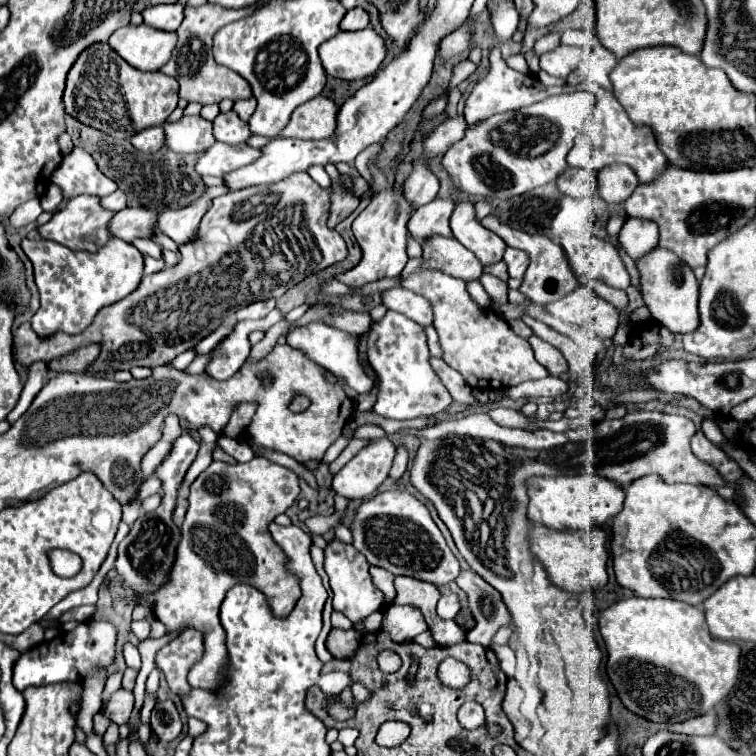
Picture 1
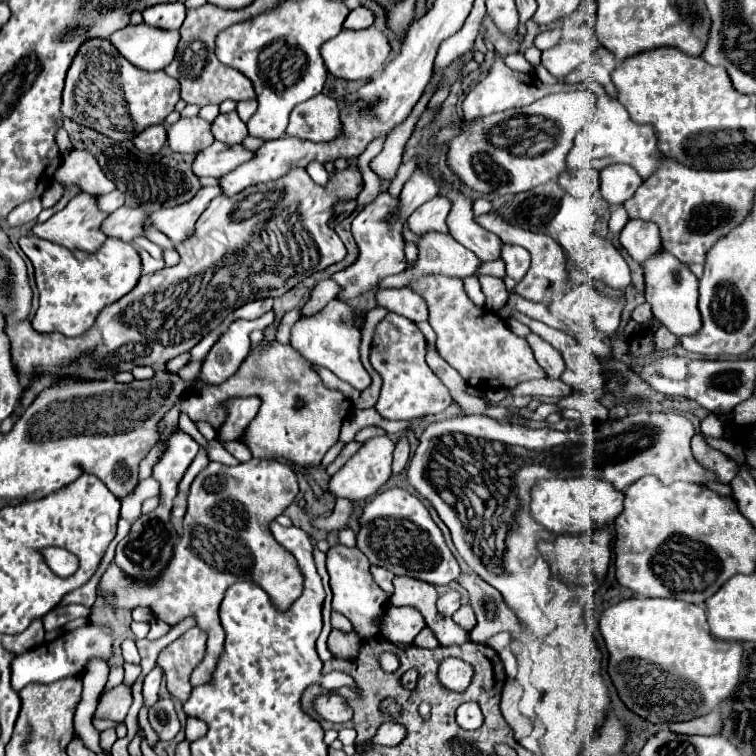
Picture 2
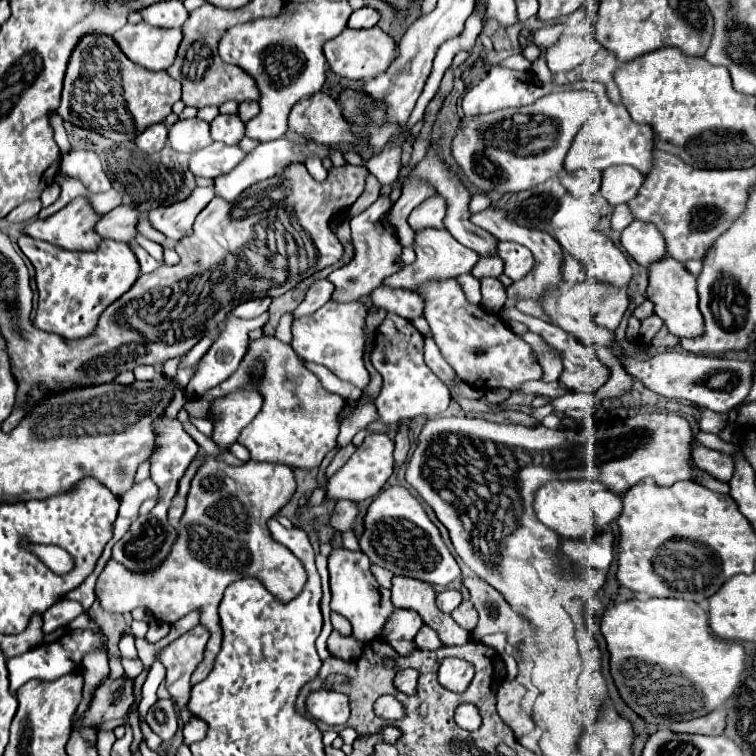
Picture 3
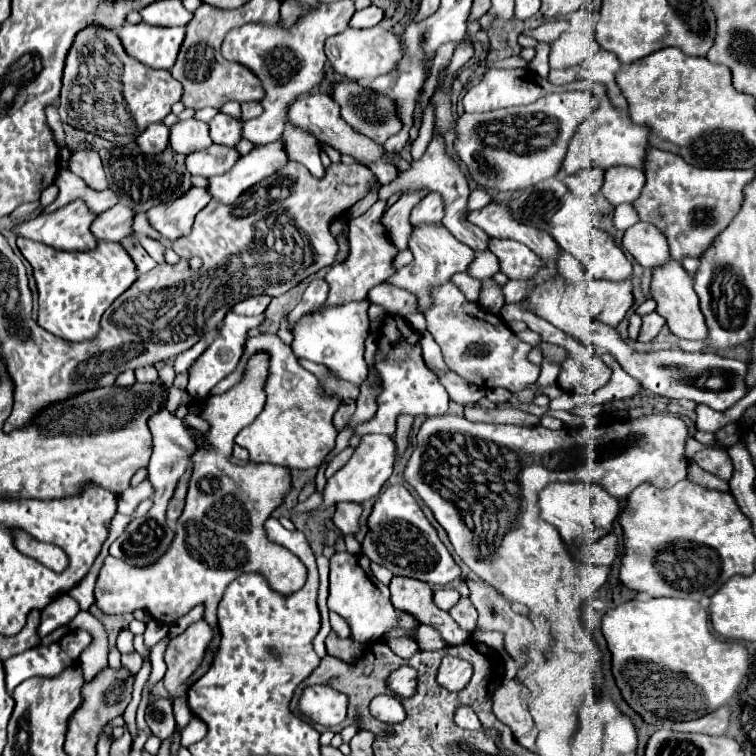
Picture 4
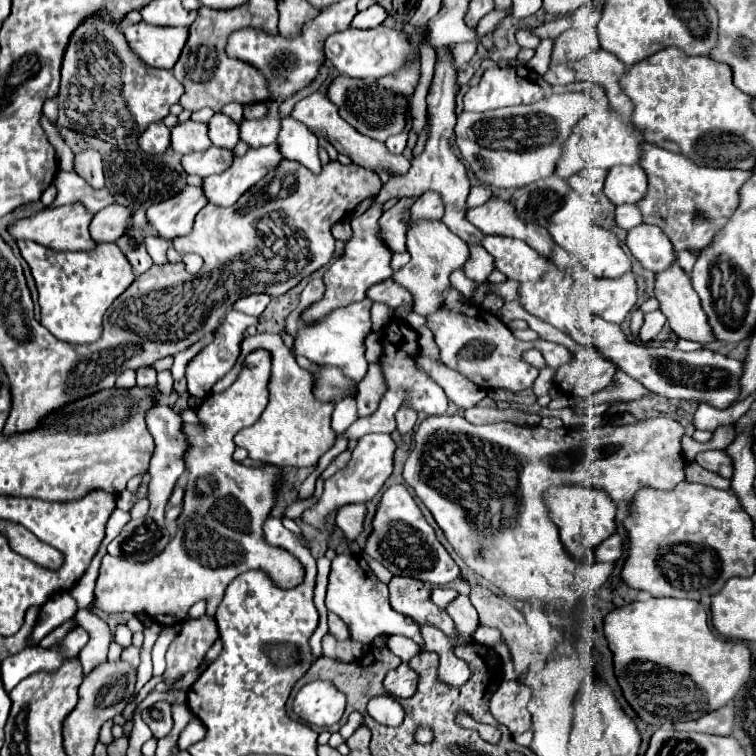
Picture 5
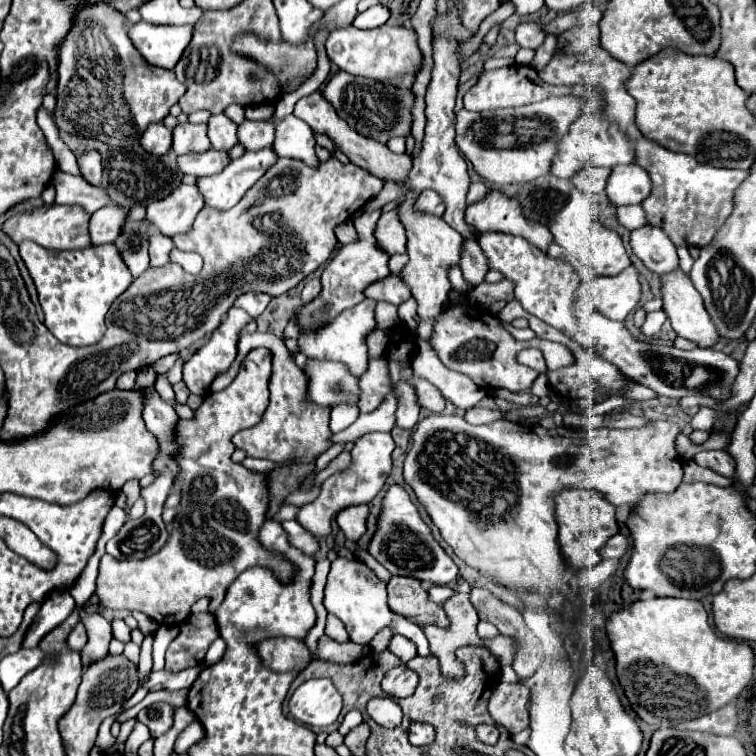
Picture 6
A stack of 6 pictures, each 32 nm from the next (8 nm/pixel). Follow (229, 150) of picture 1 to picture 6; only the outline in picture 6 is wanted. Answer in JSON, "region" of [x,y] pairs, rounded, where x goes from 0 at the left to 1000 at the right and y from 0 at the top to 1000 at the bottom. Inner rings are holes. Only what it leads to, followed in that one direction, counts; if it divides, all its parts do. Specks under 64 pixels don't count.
{"region":[[[278,196],[275,201],[267,204],[246,204],[246,206],[235,206],[235,222],[243,230],[254,230],[254,233],[278,233],[291,228],[291,222],[296,222],[296,217],[302,217],[302,204],[299,201],[288,201],[283,196]]]}

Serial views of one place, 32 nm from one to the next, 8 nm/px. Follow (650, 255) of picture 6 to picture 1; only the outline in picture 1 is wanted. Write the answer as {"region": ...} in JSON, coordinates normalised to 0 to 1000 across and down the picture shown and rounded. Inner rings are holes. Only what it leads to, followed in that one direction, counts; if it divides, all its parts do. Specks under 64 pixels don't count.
{"region":[[[831,288],[820,304],[817,320],[836,344],[849,344],[870,325],[870,302],[860,291]]]}

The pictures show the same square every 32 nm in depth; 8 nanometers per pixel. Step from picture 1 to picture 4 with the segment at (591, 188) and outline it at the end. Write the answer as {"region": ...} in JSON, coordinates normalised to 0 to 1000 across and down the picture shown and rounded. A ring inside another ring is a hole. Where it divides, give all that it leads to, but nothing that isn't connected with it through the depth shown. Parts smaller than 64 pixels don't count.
{"region":[[[778,222],[770,225],[765,230],[749,233],[746,243],[751,243],[751,249],[757,249],[757,254],[762,259],[775,259],[775,257],[791,257],[799,241],[799,225],[796,222]]]}

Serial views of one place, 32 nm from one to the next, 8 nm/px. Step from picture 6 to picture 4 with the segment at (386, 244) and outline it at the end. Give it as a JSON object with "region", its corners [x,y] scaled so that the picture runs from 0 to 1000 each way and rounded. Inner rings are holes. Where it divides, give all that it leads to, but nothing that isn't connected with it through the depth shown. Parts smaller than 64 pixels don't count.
{"region":[[[566,254],[529,259],[529,265],[519,275],[513,275],[503,291],[513,307],[513,317],[526,328],[526,333],[537,331],[537,325],[540,325],[540,312],[545,304],[540,286],[542,286],[542,278],[561,262],[561,257],[566,257]]]}

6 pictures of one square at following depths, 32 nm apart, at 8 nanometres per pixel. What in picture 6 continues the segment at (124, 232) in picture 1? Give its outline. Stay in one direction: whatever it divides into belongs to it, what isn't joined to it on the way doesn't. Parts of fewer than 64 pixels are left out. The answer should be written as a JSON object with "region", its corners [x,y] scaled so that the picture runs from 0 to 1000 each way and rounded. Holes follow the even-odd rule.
{"region":[[[138,272],[119,288],[119,320],[122,325],[148,323],[159,310],[159,296],[167,291],[167,278],[159,272]]]}

